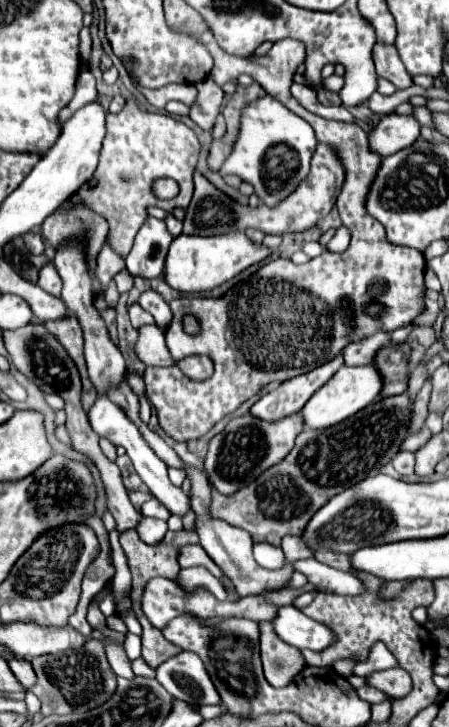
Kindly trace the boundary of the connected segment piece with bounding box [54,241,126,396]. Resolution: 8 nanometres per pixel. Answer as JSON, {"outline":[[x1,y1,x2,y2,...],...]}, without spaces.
{"outline":[[74,241,62,247,55,253,54,266,64,282,62,288,62,300,68,308,68,312,72,316,76,316,76,320,82,326,84,332,84,356,86,356,86,364,88,364,88,374,92,384,98,388,98,394,104,396,106,390,110,386,116,386,122,380,122,374,126,370,124,366,124,356,120,354,118,346,110,340,110,334,106,330,106,324,100,316,100,312,94,308,92,304,92,284,90,284,90,272,88,272,88,264,84,262,84,241]]}

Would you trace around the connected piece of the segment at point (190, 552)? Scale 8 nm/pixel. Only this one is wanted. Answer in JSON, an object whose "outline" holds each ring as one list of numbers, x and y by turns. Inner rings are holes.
{"outline":[[187,544,180,549,178,562,181,568,188,568,192,566,204,566,206,570,210,570,224,586,224,580,222,580,222,572,220,568,212,562,212,558,204,552,204,548,200,544]]}

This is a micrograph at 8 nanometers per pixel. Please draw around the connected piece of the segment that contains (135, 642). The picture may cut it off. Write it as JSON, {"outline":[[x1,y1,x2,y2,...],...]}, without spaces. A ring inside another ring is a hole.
{"outline":[[126,634,126,652,128,652,128,658,130,660,136,660,140,658,140,650,142,650,142,644,140,644,140,636,134,636,134,634]]}

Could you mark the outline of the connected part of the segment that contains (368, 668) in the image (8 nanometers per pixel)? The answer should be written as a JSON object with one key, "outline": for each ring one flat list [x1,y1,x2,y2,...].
{"outline":[[378,642,378,644,374,644,374,648,370,652,370,658,366,662,362,662,362,664,356,664,352,674,366,676,366,674,370,674,374,670,386,670,386,668,396,668,396,666,398,666,396,658,386,650,386,646,382,642]]}

